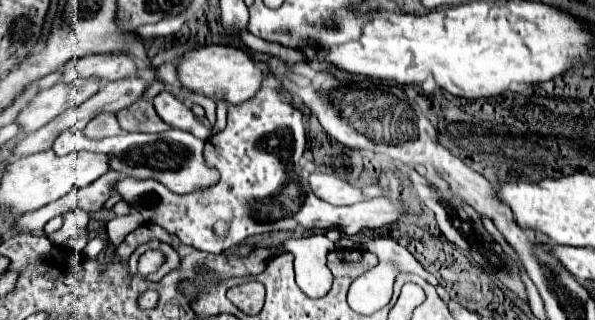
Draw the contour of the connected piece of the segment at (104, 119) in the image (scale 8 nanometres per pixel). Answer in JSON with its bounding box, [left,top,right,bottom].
[86,113,118,139]

